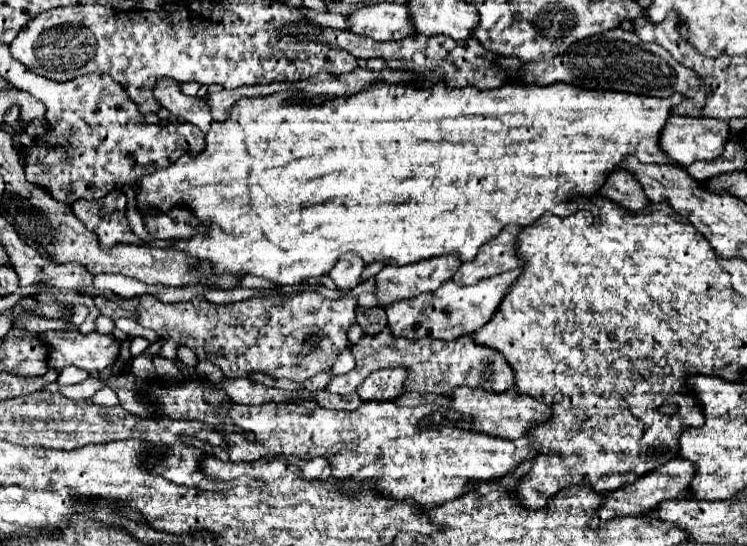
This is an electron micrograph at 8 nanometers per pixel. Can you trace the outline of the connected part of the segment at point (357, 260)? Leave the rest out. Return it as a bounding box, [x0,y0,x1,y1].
[329,253,365,291]

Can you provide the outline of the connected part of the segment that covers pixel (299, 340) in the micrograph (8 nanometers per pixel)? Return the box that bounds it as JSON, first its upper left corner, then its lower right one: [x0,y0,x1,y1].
[95,291,357,381]

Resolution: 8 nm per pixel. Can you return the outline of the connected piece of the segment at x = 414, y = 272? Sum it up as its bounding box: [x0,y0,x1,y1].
[377,253,459,305]

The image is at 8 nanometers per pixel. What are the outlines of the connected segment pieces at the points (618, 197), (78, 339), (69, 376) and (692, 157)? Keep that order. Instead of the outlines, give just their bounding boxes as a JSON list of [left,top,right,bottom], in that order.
[[603,169,649,211],[41,331,121,371],[57,369,89,385],[661,115,729,165]]

